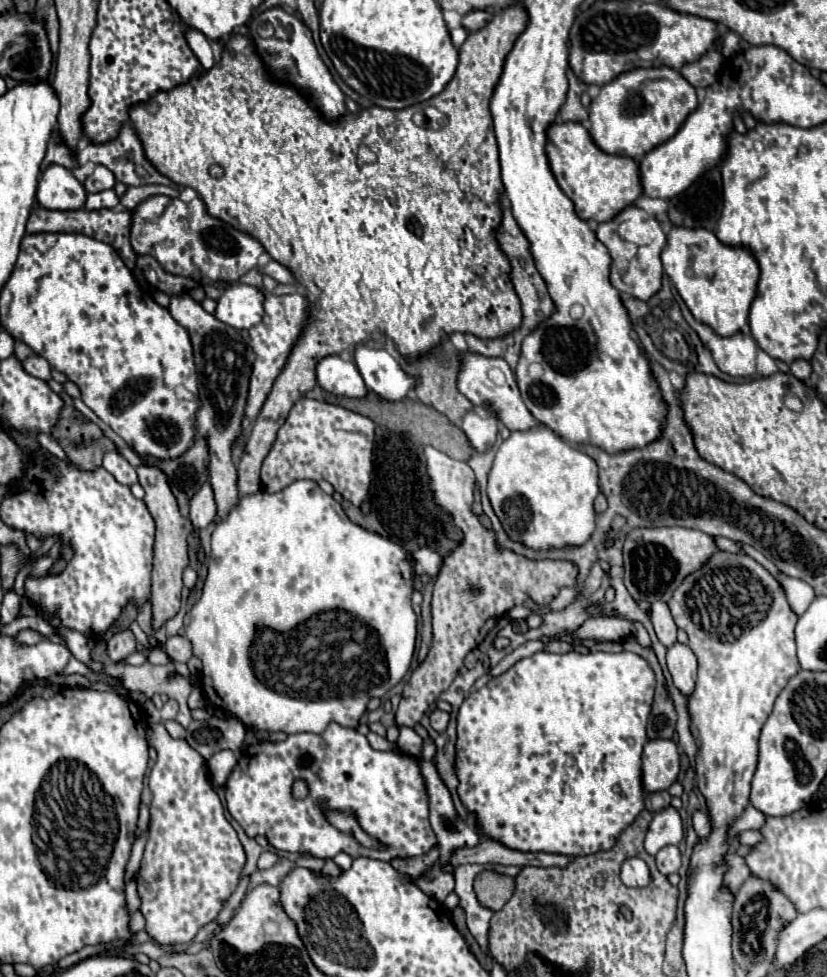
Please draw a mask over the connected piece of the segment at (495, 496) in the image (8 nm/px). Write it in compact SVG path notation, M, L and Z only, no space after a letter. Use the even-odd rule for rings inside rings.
M544 423L528 431L512 431L510 437L500 445L488 477L488 497L506 533L510 539L522 541L532 549L584 545L594 531L594 499L598 493L598 467L594 459L560 439Z

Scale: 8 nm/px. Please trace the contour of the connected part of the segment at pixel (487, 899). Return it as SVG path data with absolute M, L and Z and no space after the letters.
M484 869L474 881L474 891L478 895L478 901L490 907L492 911L498 911L512 897L514 889L516 889L514 877L490 869Z

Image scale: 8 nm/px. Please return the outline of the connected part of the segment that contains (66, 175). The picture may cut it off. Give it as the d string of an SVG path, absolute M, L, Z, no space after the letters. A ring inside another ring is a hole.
M48 165L40 175L36 201L46 209L82 209L86 191L70 169L62 165Z

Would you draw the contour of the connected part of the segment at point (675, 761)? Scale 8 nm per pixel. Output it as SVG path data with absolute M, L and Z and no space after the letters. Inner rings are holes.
M652 739L644 745L642 781L648 793L668 789L680 773L680 753L672 739Z

